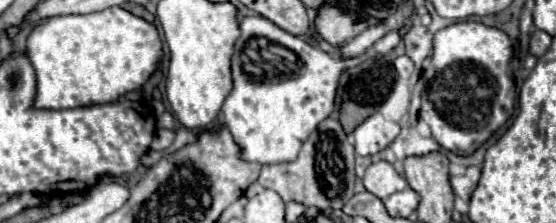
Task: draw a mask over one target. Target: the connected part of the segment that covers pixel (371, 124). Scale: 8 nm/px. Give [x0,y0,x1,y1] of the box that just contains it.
[354,113,400,155]

